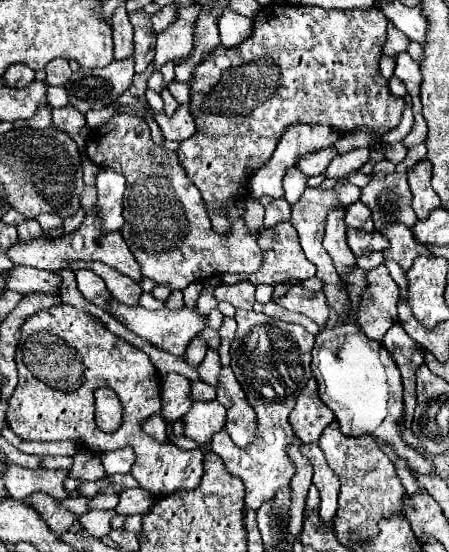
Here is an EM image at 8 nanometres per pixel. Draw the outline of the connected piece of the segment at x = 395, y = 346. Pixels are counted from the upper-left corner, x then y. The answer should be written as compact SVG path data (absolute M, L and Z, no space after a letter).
M395 324L383 338L383 346L391 352L391 356L397 362L397 368L403 376L403 388L405 388L405 426L409 428L413 422L413 410L415 410L415 370L423 364L423 348L417 346L413 338L403 332L399 324Z

